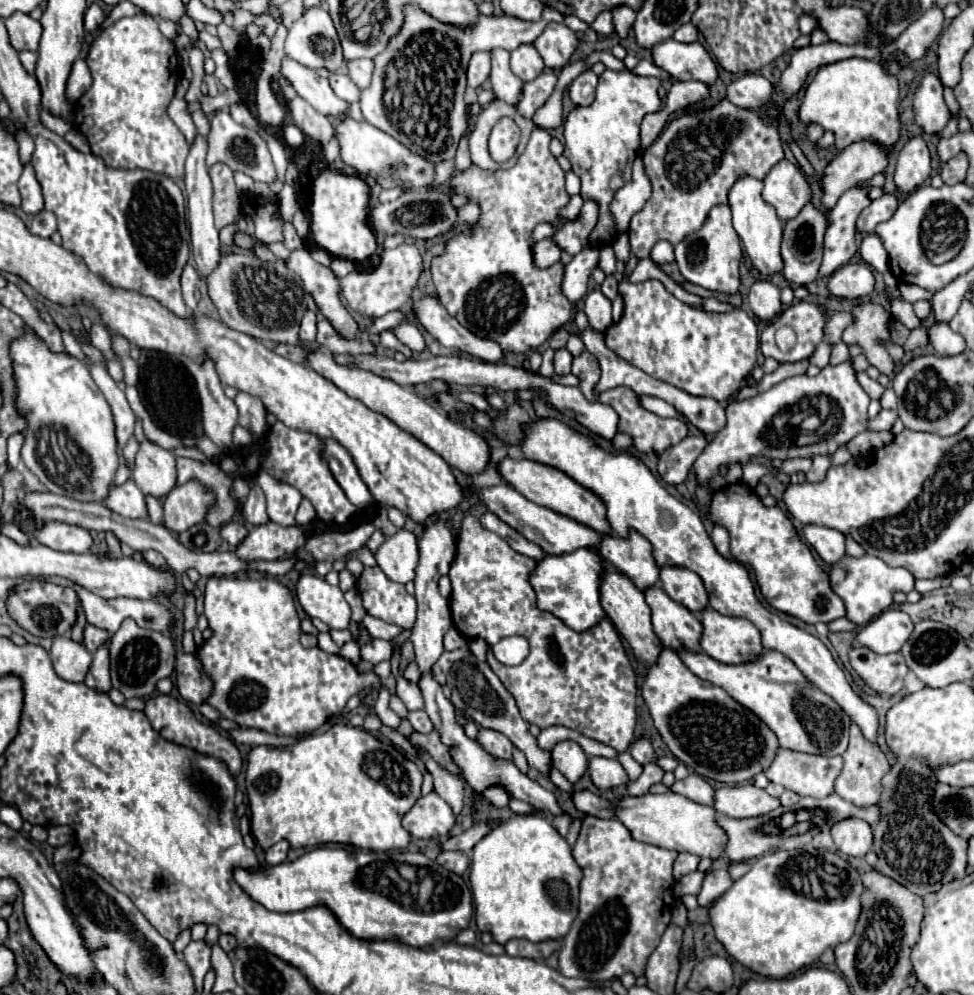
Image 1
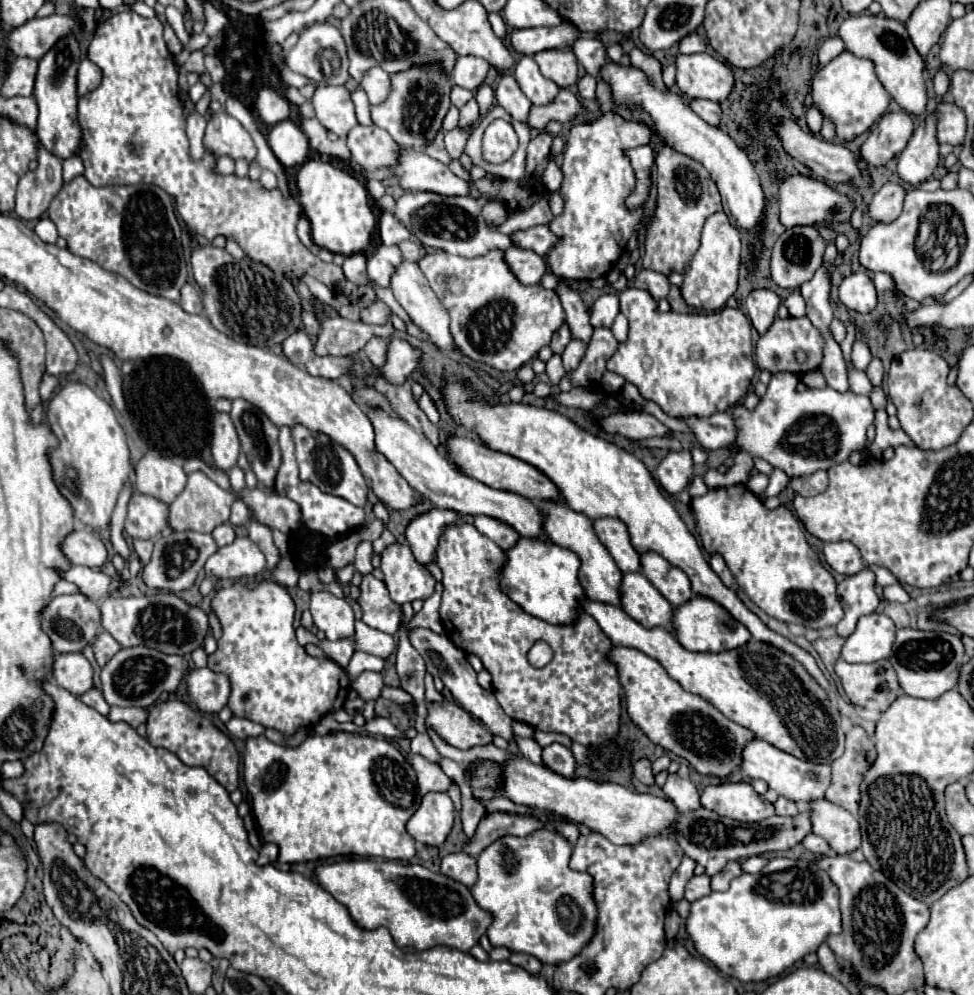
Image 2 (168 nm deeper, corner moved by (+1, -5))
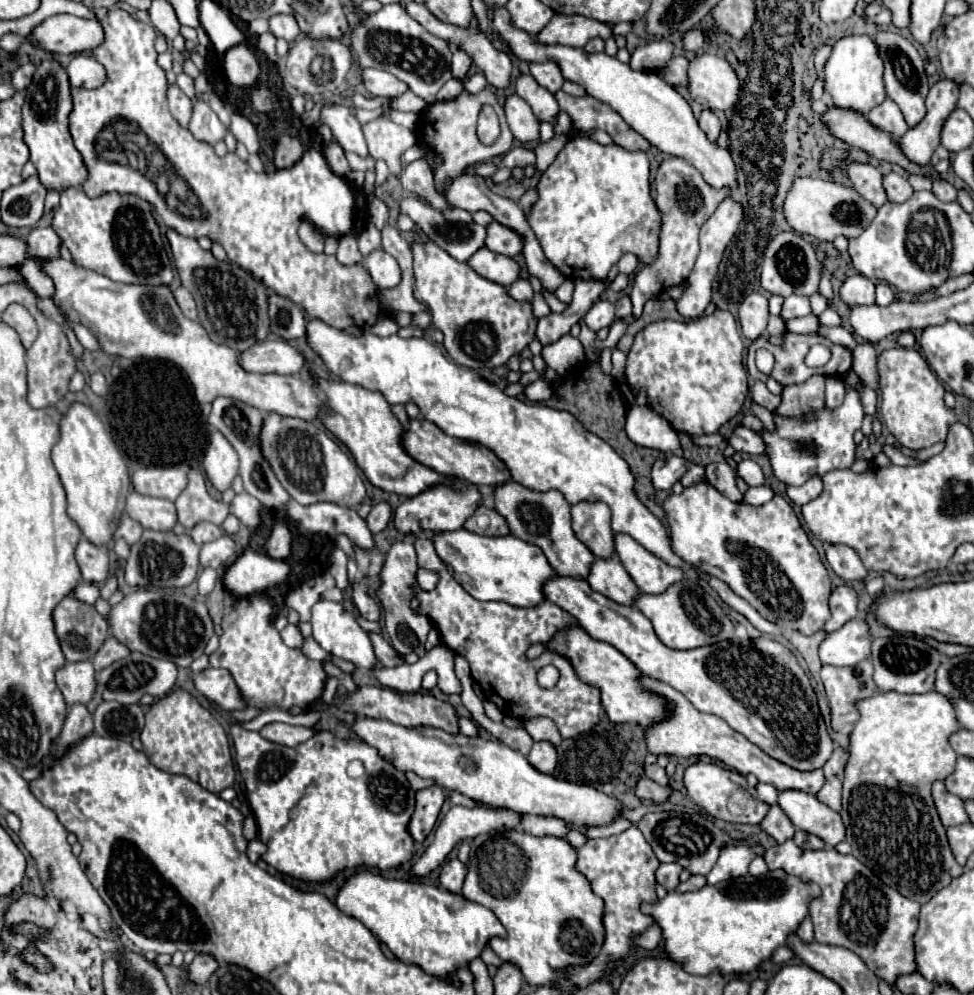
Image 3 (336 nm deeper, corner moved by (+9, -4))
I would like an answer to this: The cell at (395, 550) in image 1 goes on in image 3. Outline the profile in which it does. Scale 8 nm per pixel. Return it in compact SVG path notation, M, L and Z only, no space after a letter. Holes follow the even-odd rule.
M417 538L415 540L415 550L417 550L417 562L421 568L427 568L427 570L433 570L439 574L439 582L435 586L435 590L431 592L425 592L419 584L413 584L413 592L415 592L415 598L419 600L419 614L427 614L435 626L439 628L439 634L441 634L441 640L445 646L449 646L449 650L453 650L455 654L461 654L467 658L469 666L471 666L471 676L477 680L477 684L481 686L483 694L487 700L495 702L501 710L505 710L509 716L513 718L519 718L519 720L531 720L531 718L537 718L537 716L547 716L551 718L561 736L563 738L577 738L579 734L583 732L589 732L597 722L599 722L599 716L603 712L603 706L601 706L601 692L597 686L591 686L591 684L585 684L577 674L575 674L575 668L573 664L559 652L555 650L545 650L541 654L541 658L537 660L525 660L525 650L529 648L529 644L545 644L559 632L567 630L567 628L573 628L573 626L579 626L577 620L565 612L563 608L555 606L553 602L545 600L543 604L535 606L535 608L513 608L513 606L507 606L505 602L481 602L481 600L475 600L455 578L453 574L449 574L449 568L447 564L437 556L437 550L435 550L435 544L431 538ZM545 664L553 664L559 672L561 672L561 678L559 682L555 684L555 688L541 688L537 684L537 672L545 666Z

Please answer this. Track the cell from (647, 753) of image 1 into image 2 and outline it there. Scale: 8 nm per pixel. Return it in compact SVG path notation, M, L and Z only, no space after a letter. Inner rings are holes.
M641 759L633 765L633 775L643 783L643 785L655 785L655 775L651 771L651 761Z

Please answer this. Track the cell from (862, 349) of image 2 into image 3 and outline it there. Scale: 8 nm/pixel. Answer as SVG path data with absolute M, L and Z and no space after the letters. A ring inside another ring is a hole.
M821 326L821 330L819 330L819 334L823 334L825 338L829 338L831 342L835 342L835 344L839 344L839 346L843 346L843 348L847 348L847 350L855 350L855 346L857 346L857 342L855 342L855 338L853 338L853 334L851 332L847 332L845 328L827 328L827 326Z

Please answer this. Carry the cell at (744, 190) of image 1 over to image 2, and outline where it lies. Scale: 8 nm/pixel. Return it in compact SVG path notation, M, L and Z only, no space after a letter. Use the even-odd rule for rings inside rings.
M605 63L599 71L599 79L611 87L611 99L617 107L643 109L651 117L657 135L665 145L707 167L723 197L723 211L735 227L747 231L753 231L757 227L757 223L765 215L765 195L749 157L727 133L723 133L719 127L707 125L699 115L691 111L689 103L681 95L657 89L641 69L623 67L619 63Z

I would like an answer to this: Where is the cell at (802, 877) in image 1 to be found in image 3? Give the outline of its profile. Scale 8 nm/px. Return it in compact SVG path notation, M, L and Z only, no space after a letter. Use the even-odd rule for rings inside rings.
M767 870L763 876L755 878L751 874L733 880L719 882L715 886L705 886L697 892L669 892L657 904L643 904L641 910L651 914L663 930L665 950L669 958L675 958L691 974L723 974L741 976L753 972L761 962L769 960L779 946L787 942L791 934L797 932L799 924L809 916L809 904L821 896L821 890L813 882L803 882L785 870Z

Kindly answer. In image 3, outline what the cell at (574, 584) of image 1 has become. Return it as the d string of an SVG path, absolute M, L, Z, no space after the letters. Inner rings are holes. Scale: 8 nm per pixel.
M461 528L437 534L435 548L439 558L451 568L455 580L477 600L497 600L515 608L533 608L545 600L543 586L555 576L555 570L543 550L513 534L489 538Z

